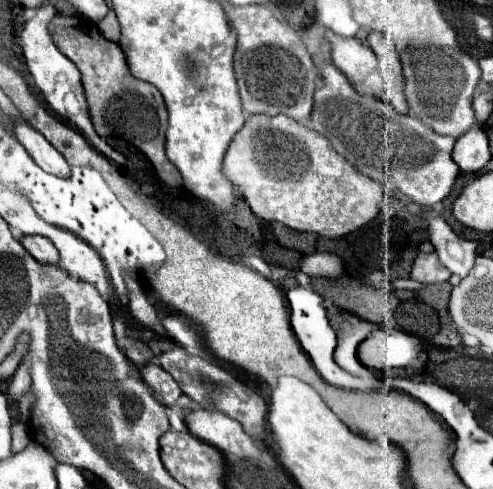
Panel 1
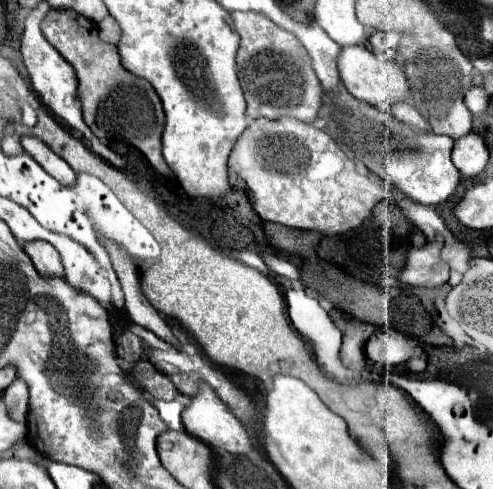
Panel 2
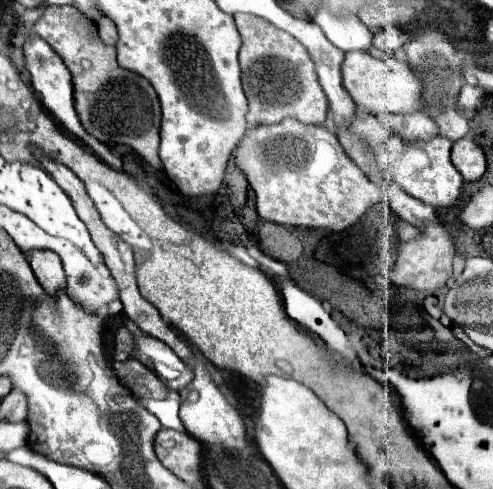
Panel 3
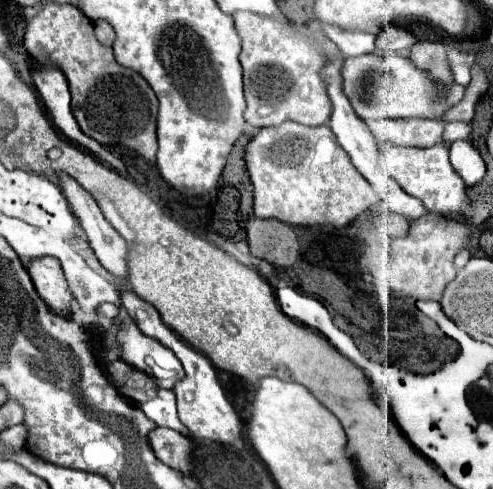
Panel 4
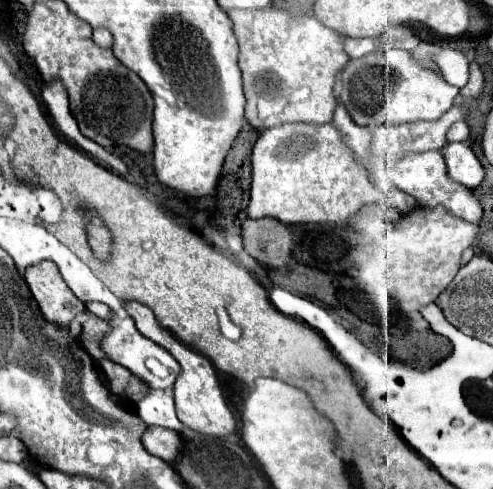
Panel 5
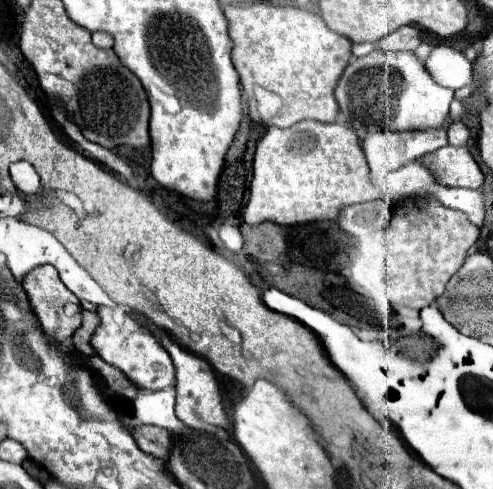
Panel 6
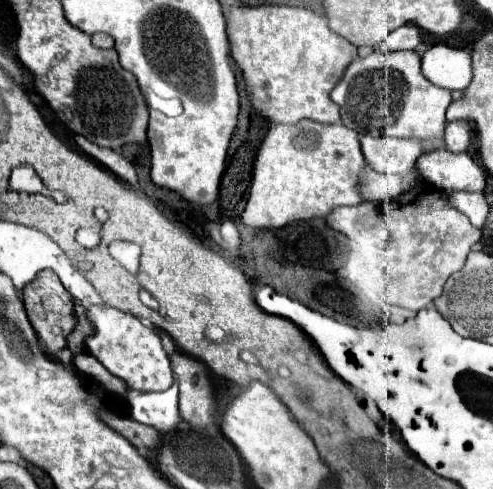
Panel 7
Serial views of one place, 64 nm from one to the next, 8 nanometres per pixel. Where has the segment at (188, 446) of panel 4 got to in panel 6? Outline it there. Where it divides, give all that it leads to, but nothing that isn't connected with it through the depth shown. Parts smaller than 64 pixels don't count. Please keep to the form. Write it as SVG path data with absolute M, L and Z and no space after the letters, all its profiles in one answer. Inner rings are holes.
M128 426L130 434L134 436L138 448L146 454L156 458L168 458L170 450L170 434L164 428L154 426Z

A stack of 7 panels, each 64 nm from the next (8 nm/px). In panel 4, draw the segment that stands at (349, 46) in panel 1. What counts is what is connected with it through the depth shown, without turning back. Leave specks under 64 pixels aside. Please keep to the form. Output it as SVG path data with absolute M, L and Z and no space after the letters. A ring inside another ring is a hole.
M388 52L386 56L362 54L356 58L346 58L342 66L342 80L344 94L362 120L438 118L464 98L464 86L454 84L452 88L440 88L430 74L416 68L410 58L398 52Z

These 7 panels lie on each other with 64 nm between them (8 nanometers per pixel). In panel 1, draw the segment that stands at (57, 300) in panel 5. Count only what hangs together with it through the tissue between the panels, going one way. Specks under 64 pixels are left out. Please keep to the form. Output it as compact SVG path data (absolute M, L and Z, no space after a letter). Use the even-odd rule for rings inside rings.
M24 236L22 246L32 254L34 260L38 260L40 264L56 264L60 262L58 250L54 248L54 244L44 238L44 236Z

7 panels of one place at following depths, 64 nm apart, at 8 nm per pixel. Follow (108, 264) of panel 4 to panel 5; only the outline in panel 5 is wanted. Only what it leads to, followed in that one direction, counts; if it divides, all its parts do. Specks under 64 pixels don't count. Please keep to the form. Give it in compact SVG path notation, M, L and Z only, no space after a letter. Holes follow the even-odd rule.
M92 216L92 218L90 218L90 224L88 224L88 240L90 240L90 246L92 246L94 254L96 254L98 258L106 260L108 254L110 254L112 242L110 242L108 230L104 228L104 224L100 222L98 216Z

